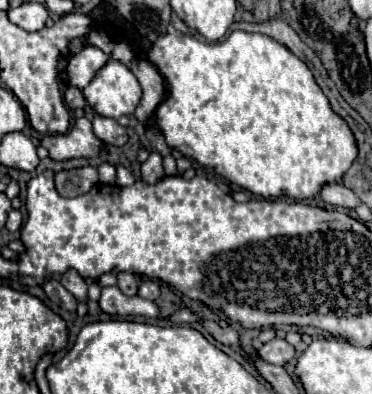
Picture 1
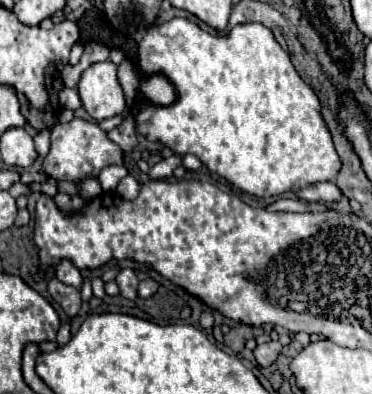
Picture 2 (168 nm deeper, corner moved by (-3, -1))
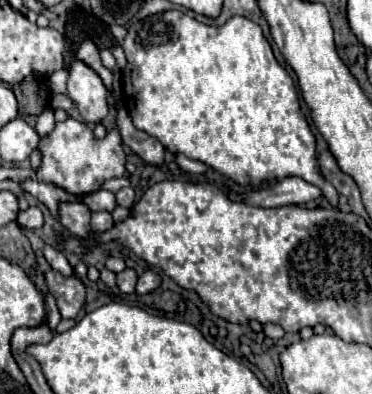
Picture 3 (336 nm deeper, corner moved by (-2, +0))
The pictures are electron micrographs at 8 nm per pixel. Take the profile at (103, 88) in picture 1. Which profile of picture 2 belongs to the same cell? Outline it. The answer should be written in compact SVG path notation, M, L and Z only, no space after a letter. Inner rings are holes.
M103 61L91 65L77 85L83 107L95 121L103 121L121 115L127 109L123 87L117 79L117 65L113 61Z

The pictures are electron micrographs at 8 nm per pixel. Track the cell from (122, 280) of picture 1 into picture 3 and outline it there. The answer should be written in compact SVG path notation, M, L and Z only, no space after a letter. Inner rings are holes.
M126 268L122 272L116 274L116 282L118 282L118 288L126 294L132 294L134 292L134 286L136 286L136 272L132 268Z

